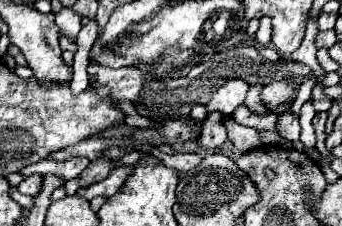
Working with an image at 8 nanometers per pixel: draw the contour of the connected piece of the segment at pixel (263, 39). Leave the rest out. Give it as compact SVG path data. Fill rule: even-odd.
M263 16L259 20L259 30L253 34L253 40L259 46L271 46L271 18Z

